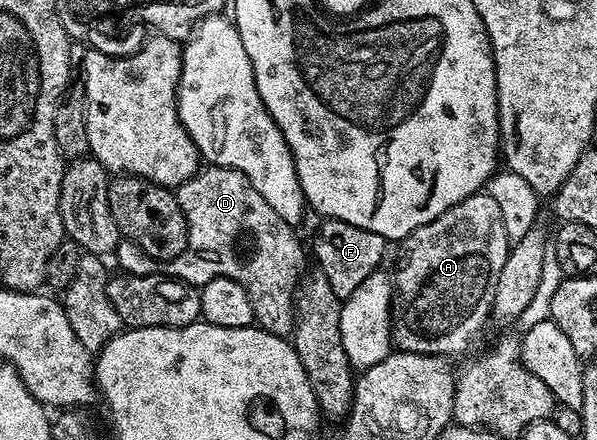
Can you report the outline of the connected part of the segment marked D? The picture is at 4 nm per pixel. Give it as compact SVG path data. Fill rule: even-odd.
M210 164L199 169L182 187L188 192L188 196L194 196L194 210L204 210L204 230L196 230L196 234L192 234L192 252L188 255L189 260L204 258L204 280L236 280L236 284L240 284L250 293L254 322L257 325L273 334L293 335L294 296L298 289L298 279L304 273L302 246L294 235L295 227L280 220L280 216L276 216L276 212L268 208L268 200L264 200L264 196L260 196L260 192L252 188L250 181L239 170Z

